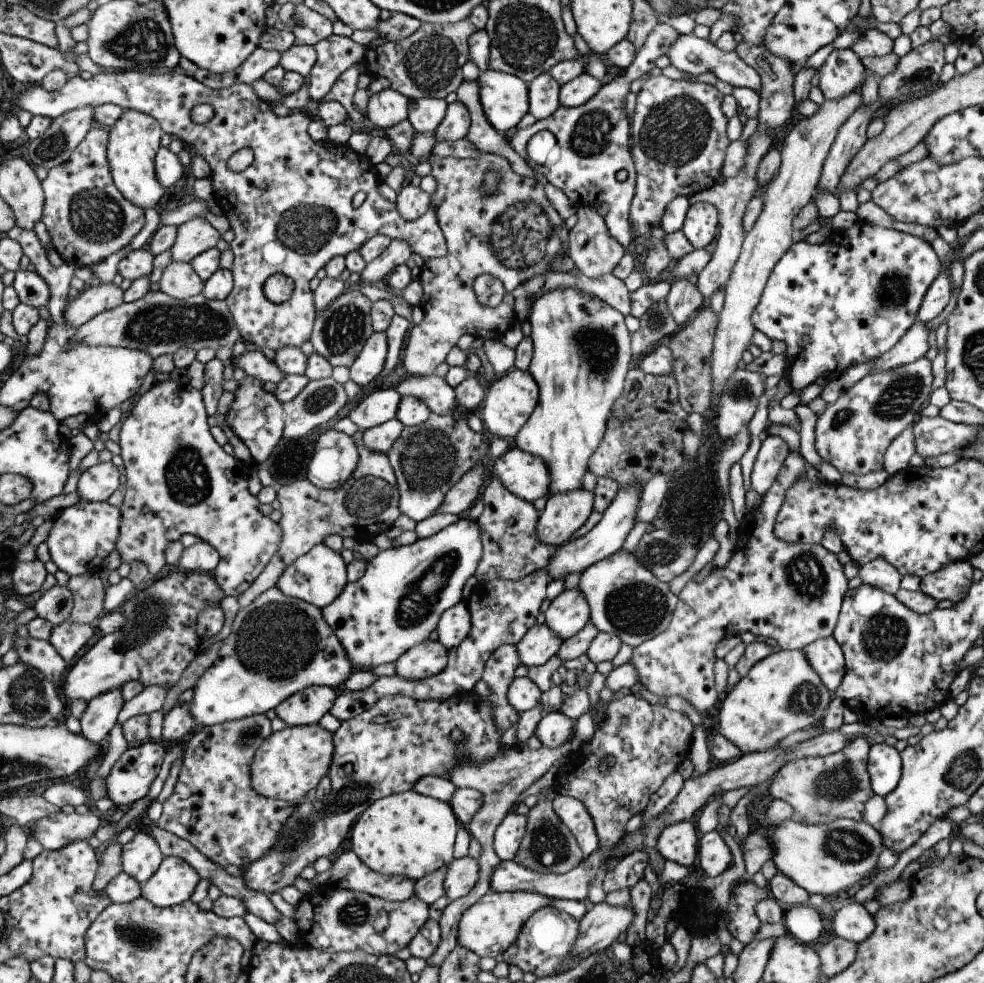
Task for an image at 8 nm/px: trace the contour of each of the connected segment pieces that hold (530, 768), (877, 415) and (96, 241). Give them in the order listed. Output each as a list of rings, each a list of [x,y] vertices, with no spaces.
[[[571,738],[565,744],[557,746],[557,748],[540,747],[538,750],[503,748],[497,750],[497,754],[489,762],[483,762],[481,766],[475,766],[467,758],[467,762],[459,762],[459,766],[451,768],[451,772],[445,776],[453,786],[471,788],[477,790],[483,796],[481,808],[475,812],[472,821],[465,826],[470,836],[475,838],[481,845],[481,855],[476,861],[477,868],[479,868],[479,872],[477,872],[479,876],[477,876],[477,882],[475,882],[475,885],[468,894],[465,894],[465,896],[452,903],[448,903],[443,909],[443,912],[441,912],[441,917],[438,921],[440,929],[439,944],[437,944],[437,948],[435,948],[433,954],[427,958],[427,964],[440,966],[441,962],[447,958],[447,954],[450,954],[451,950],[457,946],[457,924],[459,924],[461,914],[489,891],[491,872],[493,872],[493,868],[500,862],[492,848],[492,837],[495,828],[497,828],[500,821],[510,812],[511,806],[513,806],[513,802],[515,802],[517,796],[523,790],[527,790],[533,782],[537,782],[550,769],[553,762],[570,753],[570,743]]]
[[[922,357],[911,364],[897,366],[893,370],[871,369],[867,375],[851,388],[839,395],[833,404],[826,404],[822,414],[817,416],[814,425],[814,448],[822,461],[829,463],[837,472],[863,475],[882,468],[883,456],[887,446],[905,428],[911,426],[928,405],[932,384],[931,361]]]
[[[91,128],[69,159],[47,170],[47,176],[40,182],[43,192],[40,221],[56,254],[64,265],[73,268],[105,260],[124,248],[144,224],[144,212],[127,202],[113,185],[106,158],[107,142],[108,133],[103,128]]]

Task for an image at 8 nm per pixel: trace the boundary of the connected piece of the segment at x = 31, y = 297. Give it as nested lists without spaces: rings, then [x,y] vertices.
[[[23,270],[15,271],[15,278],[11,283],[20,303],[38,309],[41,306],[47,308],[49,302],[49,288],[45,280],[35,272]]]

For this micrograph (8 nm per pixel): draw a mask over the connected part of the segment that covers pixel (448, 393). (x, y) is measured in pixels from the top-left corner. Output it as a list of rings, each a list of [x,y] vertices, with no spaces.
[[[434,375],[403,378],[394,390],[401,397],[413,396],[421,400],[430,413],[437,414],[437,416],[453,414],[456,410],[460,411],[453,388],[450,388],[444,379]]]

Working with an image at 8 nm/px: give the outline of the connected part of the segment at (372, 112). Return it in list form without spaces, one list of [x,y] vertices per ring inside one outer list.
[[[391,89],[369,94],[367,107],[362,112],[374,126],[385,130],[407,118],[408,99]]]

